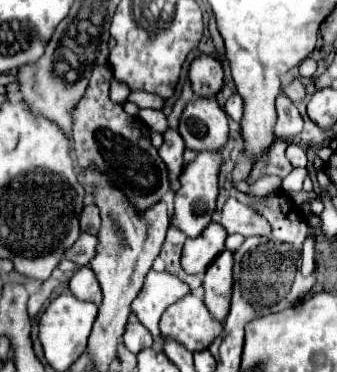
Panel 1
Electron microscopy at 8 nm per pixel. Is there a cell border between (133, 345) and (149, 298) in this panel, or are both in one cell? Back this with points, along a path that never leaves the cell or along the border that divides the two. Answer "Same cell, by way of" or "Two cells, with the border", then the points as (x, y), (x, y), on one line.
Two cells, with the border (131, 314), (134, 314), (138, 318), (138, 321), (140, 321), (140, 323), (144, 325), (146, 329), (149, 329), (152, 332), (154, 347)

